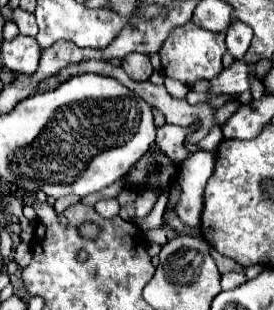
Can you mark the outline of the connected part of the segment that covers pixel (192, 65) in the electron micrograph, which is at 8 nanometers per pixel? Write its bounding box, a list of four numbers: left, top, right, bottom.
[159,22,225,86]

